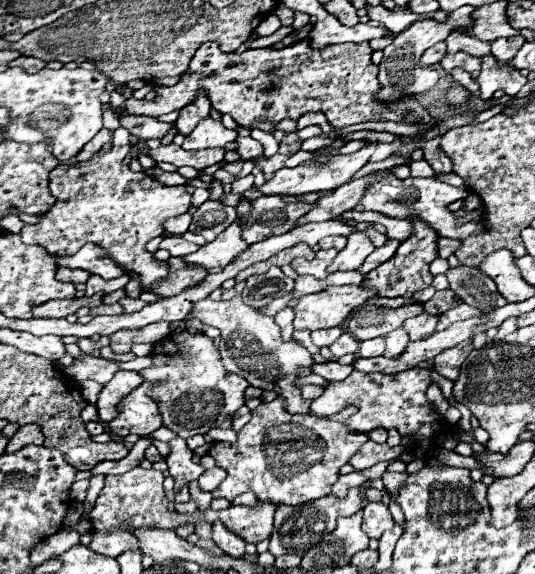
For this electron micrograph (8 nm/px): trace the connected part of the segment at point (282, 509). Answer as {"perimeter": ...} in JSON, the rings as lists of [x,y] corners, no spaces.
{"perimeter":[[[355,486],[355,488],[349,488],[349,492],[343,500],[333,500],[333,496],[323,496],[315,502],[309,502],[309,504],[277,506],[277,510],[275,510],[275,528],[271,532],[269,552],[273,556],[281,556],[281,554],[299,554],[299,556],[303,556],[311,546],[315,546],[315,542],[319,542],[319,538],[327,530],[335,528],[335,520],[339,516],[353,516],[355,512],[361,510],[361,504],[363,504],[363,494],[361,492],[363,492],[363,486]]]}

